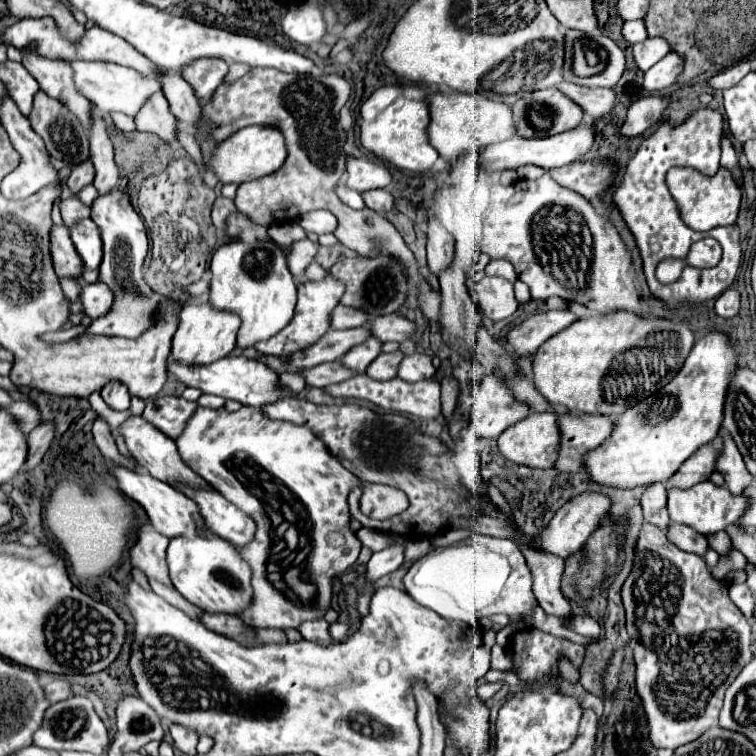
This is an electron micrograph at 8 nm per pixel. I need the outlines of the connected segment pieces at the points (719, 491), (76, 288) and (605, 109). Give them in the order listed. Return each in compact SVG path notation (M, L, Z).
M702 481L702 483L694 485L694 487L690 487L690 489L678 489L678 487L668 489L668 509L670 509L668 513L670 513L670 519L674 523L690 525L692 529L696 529L702 535L722 531L730 523L736 523L748 511L748 505L750 505L750 499L746 495L736 497L736 495L728 493L726 487L716 487L712 481Z
M62 277L62 279L60 279L60 285L62 285L62 289L64 289L64 293L66 293L66 297L68 297L70 301L76 301L76 299L78 299L82 283L80 283L76 277L66 277L66 279Z
M562 81L558 87L562 89L562 93L572 95L572 99L576 99L576 103L584 109L584 113L588 117L600 119L600 117L612 113L612 105L616 101L616 91L614 89L578 87L578 85L572 85L568 81Z

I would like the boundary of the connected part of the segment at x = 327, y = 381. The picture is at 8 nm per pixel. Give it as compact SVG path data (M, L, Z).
M330 361L330 363L320 363L316 367L304 369L302 377L306 381L306 385L310 387L328 387L332 383L340 383L348 377L352 377L354 373L348 373L348 369L344 369L338 361Z

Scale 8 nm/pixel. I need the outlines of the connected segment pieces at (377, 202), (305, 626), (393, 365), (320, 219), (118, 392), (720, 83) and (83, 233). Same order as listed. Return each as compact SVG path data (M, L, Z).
M372 189L372 191L366 191L362 197L364 197L366 207L376 213L386 213L394 207L392 193L388 189Z
M318 619L318 621L304 621L298 631L302 633L304 639L308 641L320 641L320 643L332 643L334 639L328 635L328 623L326 619Z
M394 351L394 353L380 353L366 369L366 373L372 379L392 379L396 377L398 365L402 361L402 351Z
M310 211L298 217L298 223L312 233L332 233L336 229L336 217L330 211Z
M108 381L108 385L104 385L100 395L116 411L126 411L130 405L130 393L120 381Z
M740 61L740 63L732 65L732 67L724 69L722 73L706 79L706 87L710 87L710 89L730 89L730 87L734 87L744 75L748 75L752 69L754 69L752 61Z
M82 219L70 229L70 235L72 235L74 247L84 263L84 267L98 269L100 259L102 259L102 241L100 241L100 233L98 233L96 225L90 219Z

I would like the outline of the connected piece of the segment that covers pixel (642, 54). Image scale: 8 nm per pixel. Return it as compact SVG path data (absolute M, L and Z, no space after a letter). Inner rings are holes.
M648 37L636 45L632 45L634 49L634 61L642 71L648 71L652 65L656 65L668 51L670 45L664 37Z

